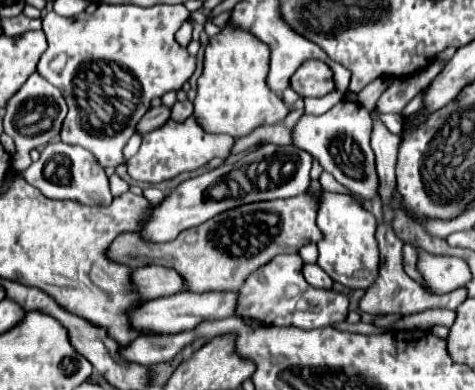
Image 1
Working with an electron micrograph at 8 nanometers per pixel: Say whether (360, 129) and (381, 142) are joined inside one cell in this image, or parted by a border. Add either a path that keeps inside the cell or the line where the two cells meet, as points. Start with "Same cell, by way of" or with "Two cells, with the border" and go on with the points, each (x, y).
Two cells, with the border (373, 118), (371, 147), (374, 151), (376, 159), (377, 175), (379, 178), (379, 196)

